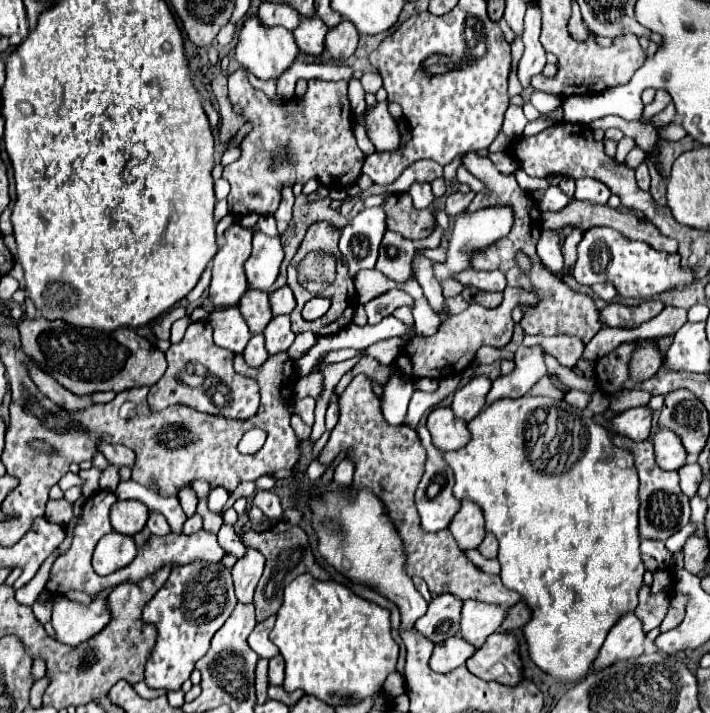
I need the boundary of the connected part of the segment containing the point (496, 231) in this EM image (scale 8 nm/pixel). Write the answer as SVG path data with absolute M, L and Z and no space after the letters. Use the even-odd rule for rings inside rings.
M498 207L458 215L450 237L448 261L434 263L434 273L438 273L438 281L452 277L452 273L468 269L470 249L486 249L486 245L492 245L494 241L506 237L510 233L510 227L512 221L506 221L506 215L498 213Z

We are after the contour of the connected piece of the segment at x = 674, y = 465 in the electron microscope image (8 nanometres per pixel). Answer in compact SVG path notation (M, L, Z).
M658 429L654 435L654 449L656 449L656 461L662 469L680 469L686 463L686 449L680 441L680 437L670 429Z

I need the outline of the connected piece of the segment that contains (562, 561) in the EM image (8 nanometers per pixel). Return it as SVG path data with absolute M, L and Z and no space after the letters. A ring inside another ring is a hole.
M524 395L520 399L498 399L488 405L486 413L480 413L468 423L468 429L472 433L472 439L466 447L458 451L444 453L446 463L454 469L456 485L454 485L454 497L458 499L470 499L482 507L486 513L486 529L496 535L500 549L498 549L498 561L502 565L502 583L518 591L526 605L532 609L532 619L524 627L524 635L528 641L530 659L546 673L560 681L578 681L582 679L588 669L592 667L594 659L598 657L598 649L602 647L610 627L624 615L636 609L638 605L638 591L642 587L642 577L646 573L646 567L640 559L640 535L638 535L638 473L634 467L634 457L630 453L618 453L618 447L612 443L610 433L594 421L592 413L582 411L578 407L568 405L566 401L556 401L550 397L532 397Z

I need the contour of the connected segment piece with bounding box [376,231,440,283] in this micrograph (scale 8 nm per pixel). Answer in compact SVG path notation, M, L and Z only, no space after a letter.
M388 231L386 237L382 239L382 249L378 255L376 269L382 271L388 279L404 283L412 275L410 263L414 259L414 253L420 249L426 249L428 245L438 245L438 241L440 241L438 231L422 241L410 241L394 231Z

